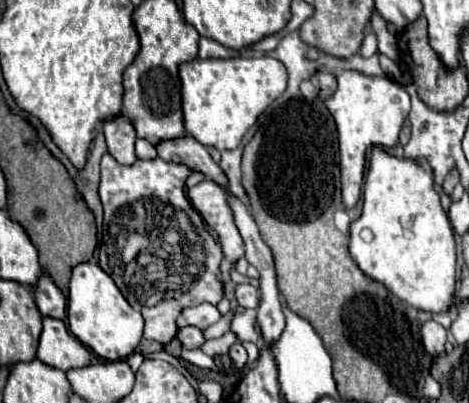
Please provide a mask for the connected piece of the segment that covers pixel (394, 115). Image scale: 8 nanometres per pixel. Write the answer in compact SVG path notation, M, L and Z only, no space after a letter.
M354 69L336 73L336 85L336 91L330 97L324 97L324 105L336 121L342 169L342 199L346 209L352 209L360 199L366 153L374 145L392 147L398 143L402 121L410 111L410 95L390 77L370 77Z

